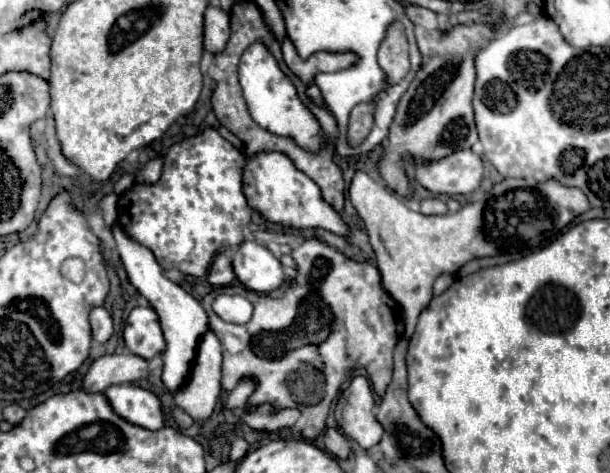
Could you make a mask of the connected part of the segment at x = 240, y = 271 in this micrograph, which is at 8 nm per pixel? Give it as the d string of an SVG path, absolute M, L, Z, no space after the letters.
M247 240L233 254L233 270L237 280L255 292L277 290L285 280L281 262L263 244Z

